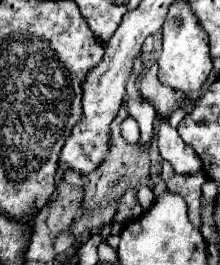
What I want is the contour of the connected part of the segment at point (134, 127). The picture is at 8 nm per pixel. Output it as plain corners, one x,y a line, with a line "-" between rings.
126,118
122,124
120,124
120,134
122,134
122,138
126,140
126,142
130,142
130,144
136,144
138,142
138,138
140,138
140,128
138,128
138,122
134,120
134,118

